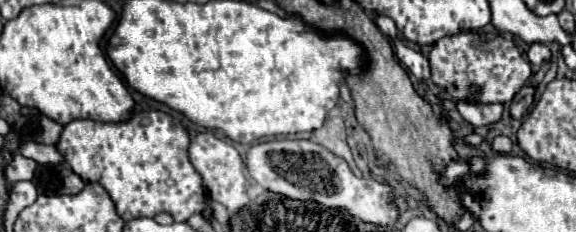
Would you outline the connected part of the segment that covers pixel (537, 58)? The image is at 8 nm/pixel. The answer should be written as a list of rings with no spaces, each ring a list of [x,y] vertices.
[[[533,43],[533,45],[529,47],[529,51],[527,51],[527,57],[529,57],[529,61],[531,61],[533,65],[541,67],[545,61],[549,61],[551,51],[549,51],[543,43]]]

